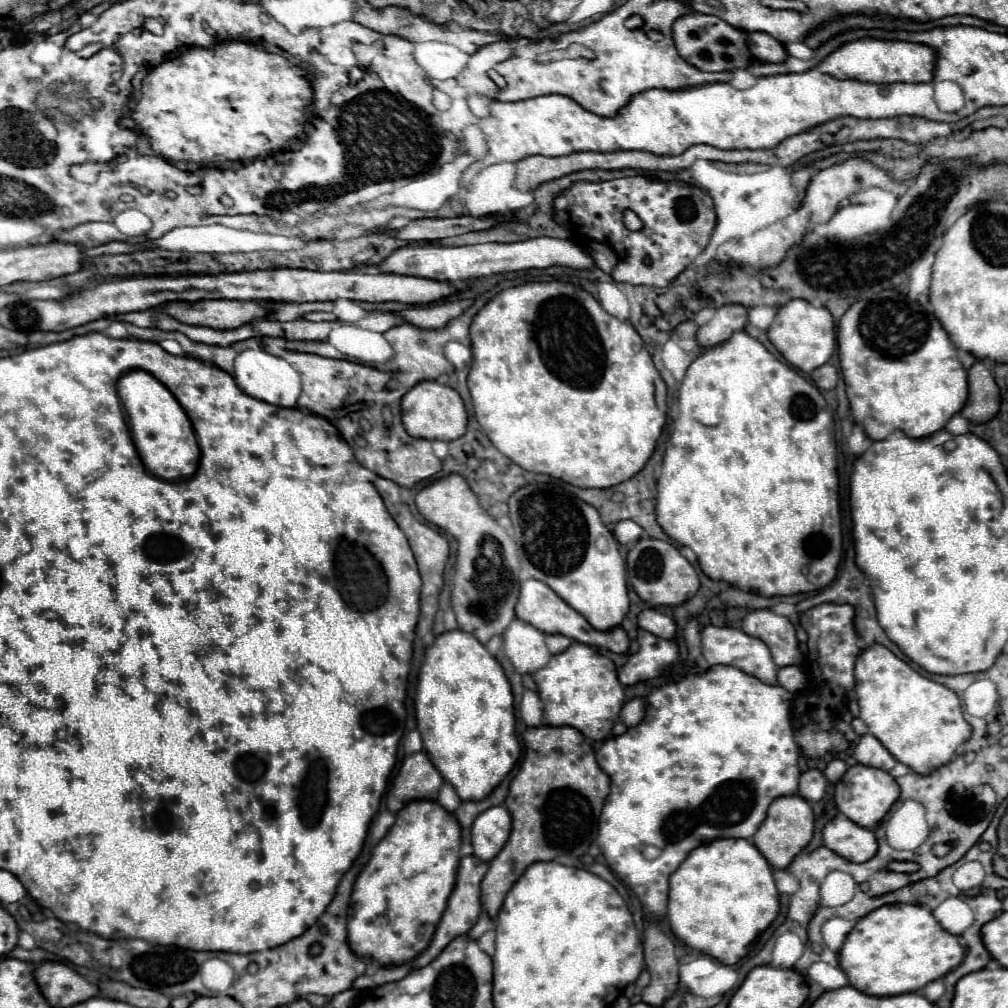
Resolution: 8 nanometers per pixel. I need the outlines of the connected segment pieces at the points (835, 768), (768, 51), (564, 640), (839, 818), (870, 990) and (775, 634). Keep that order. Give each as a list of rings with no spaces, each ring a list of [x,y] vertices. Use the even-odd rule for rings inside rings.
[[[833,758],[833,760],[827,764],[827,768],[825,768],[825,778],[827,778],[831,784],[835,784],[835,782],[841,780],[841,776],[845,774],[845,770],[847,770],[847,764],[845,764],[843,760],[839,760],[839,758]]]
[[[749,32],[747,44],[751,54],[761,62],[781,62],[785,58],[785,48],[781,42],[763,32]]]
[[[547,634],[545,638],[547,638],[547,648],[551,650],[551,654],[559,654],[559,652],[567,650],[571,644],[571,638],[561,636],[561,634]]]
[[[837,814],[823,828],[823,842],[829,850],[851,862],[867,862],[867,858],[873,858],[877,850],[875,834],[869,828],[851,822],[843,814]]]
[[[889,904],[857,920],[857,924],[847,934],[847,940],[839,950],[839,968],[845,972],[849,984],[863,994],[895,996],[905,992],[917,992],[925,984],[939,980],[951,968],[959,966],[963,956],[965,948],[957,942],[957,936],[947,934],[947,930],[943,930],[939,922],[935,922],[931,910],[917,904]]]
[[[753,610],[743,618],[743,632],[763,640],[769,646],[777,666],[803,662],[803,652],[799,650],[795,626],[789,618],[769,610]]]

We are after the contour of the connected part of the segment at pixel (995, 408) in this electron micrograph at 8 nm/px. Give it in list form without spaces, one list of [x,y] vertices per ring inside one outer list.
[[[975,362],[969,368],[969,400],[961,414],[971,422],[987,422],[999,412],[1001,396],[985,362]]]

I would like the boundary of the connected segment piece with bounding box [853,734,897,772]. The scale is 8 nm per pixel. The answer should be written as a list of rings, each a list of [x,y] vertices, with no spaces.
[[[871,734],[861,736],[861,740],[857,742],[857,746],[853,748],[853,756],[859,764],[865,766],[873,766],[879,770],[891,770],[895,766],[895,758],[889,754],[889,750]]]

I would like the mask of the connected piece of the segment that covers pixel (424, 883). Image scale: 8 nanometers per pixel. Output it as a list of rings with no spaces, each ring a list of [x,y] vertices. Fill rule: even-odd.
[[[415,800],[403,806],[353,886],[347,920],[351,950],[371,956],[383,966],[409,962],[423,952],[453,890],[459,846],[459,822],[439,802]]]

